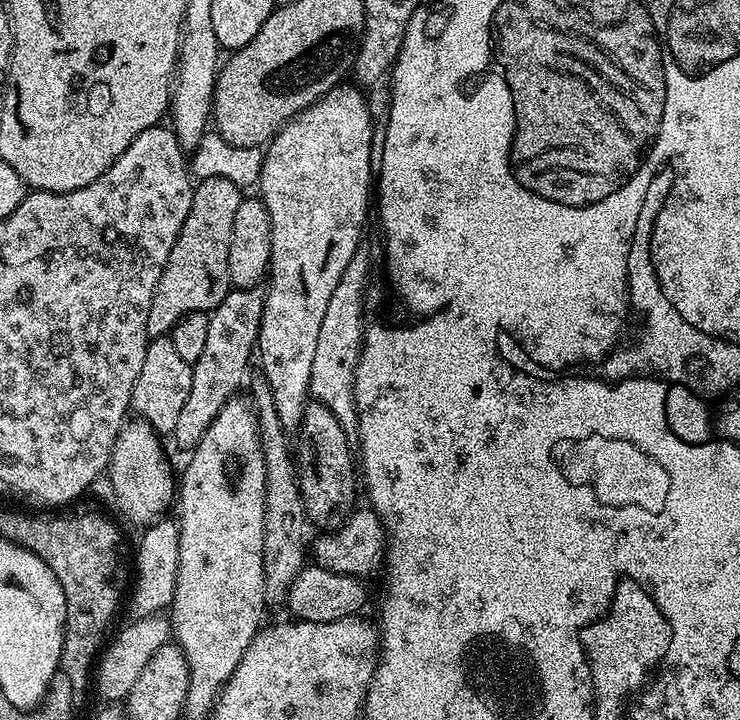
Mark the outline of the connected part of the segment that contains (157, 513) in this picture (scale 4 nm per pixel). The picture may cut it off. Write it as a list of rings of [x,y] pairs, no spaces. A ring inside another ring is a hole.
[[[132,418],[120,429],[118,438],[112,447],[112,459],[108,461],[106,469],[107,479],[112,481],[112,494],[115,503],[120,503],[120,508],[139,526],[147,526],[153,520],[159,520],[165,515],[168,503],[175,501],[178,496],[178,476],[172,473],[172,464],[160,445],[161,437],[153,428],[139,418]]]

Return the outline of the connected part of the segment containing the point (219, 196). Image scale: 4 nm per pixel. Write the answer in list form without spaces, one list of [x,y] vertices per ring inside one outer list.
[[[206,177],[195,185],[190,214],[186,214],[186,222],[182,222],[182,230],[174,242],[174,250],[170,250],[170,258],[166,258],[162,278],[158,278],[158,286],[150,302],[150,314],[146,314],[146,330],[149,337],[168,336],[172,327],[185,316],[189,316],[192,312],[210,313],[226,298],[232,282],[230,278],[230,234],[234,231],[234,214],[238,214],[241,199],[242,188],[226,178]]]

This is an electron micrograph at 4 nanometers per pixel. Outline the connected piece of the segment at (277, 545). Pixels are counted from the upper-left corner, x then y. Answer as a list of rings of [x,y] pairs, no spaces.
[[[256,378],[252,384],[251,403],[256,409],[260,421],[260,444],[264,448],[264,461],[266,462],[266,514],[264,515],[264,545],[262,546],[262,566],[264,567],[264,599],[269,605],[283,605],[288,599],[288,591],[298,578],[298,574],[306,567],[306,549],[310,544],[310,525],[308,515],[304,513],[304,503],[300,497],[300,485],[296,483],[294,475],[294,456],[288,453],[284,445],[285,429],[280,426],[280,419],[274,406],[272,388],[262,378]]]

